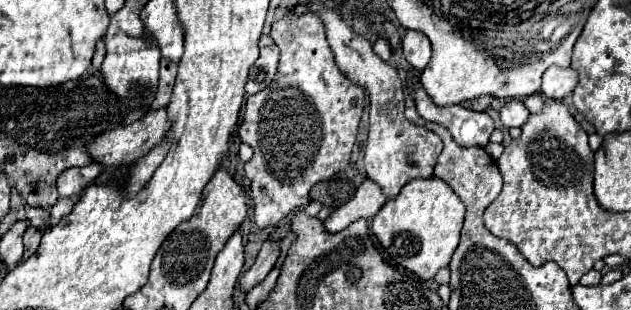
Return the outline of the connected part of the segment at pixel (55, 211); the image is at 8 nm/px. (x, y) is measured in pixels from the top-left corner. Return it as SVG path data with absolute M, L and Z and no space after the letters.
M59 199L59 201L51 207L51 211L49 211L49 213L51 213L51 223L57 223L57 221L65 219L65 217L71 213L73 205L75 205L73 199Z

